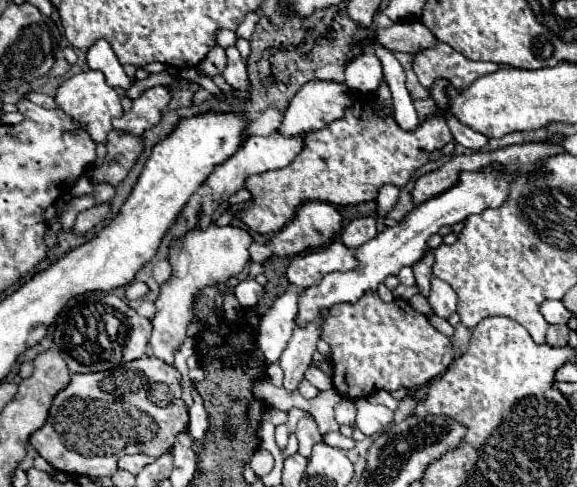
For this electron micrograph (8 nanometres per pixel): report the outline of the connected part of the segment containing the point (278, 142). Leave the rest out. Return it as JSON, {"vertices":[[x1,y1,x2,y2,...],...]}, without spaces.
{"vertices":[[272,132,270,136,262,138,262,136,250,136,244,146,240,146,240,150,236,154,232,154,228,160,224,160,222,164,218,164,210,176,204,180,206,186,210,186,212,194,204,196,200,200,200,210,196,212,196,226,200,226,200,230,206,230,210,226,210,220,204,220,204,218,210,218,212,212,222,204,226,202,232,194,236,194,242,186,244,186,244,178,252,176,252,174,260,174,260,172,266,172,266,170,278,170,278,168,284,168,286,164,292,162,292,158,300,152,300,146,302,146,302,136,296,136,296,138,284,138,282,134,278,132]]}

